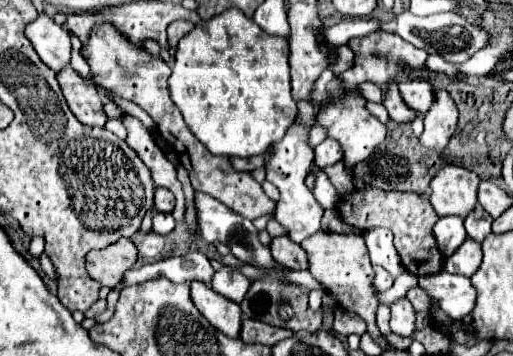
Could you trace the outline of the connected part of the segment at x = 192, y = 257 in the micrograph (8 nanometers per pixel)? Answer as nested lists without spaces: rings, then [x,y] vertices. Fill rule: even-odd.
[[[187,252],[181,256],[173,256],[149,266],[141,268],[131,268],[125,272],[125,284],[141,284],[147,280],[155,280],[159,276],[169,278],[171,282],[191,282],[191,280],[201,280],[205,284],[211,282],[211,276],[215,274],[209,258],[201,252]]]

